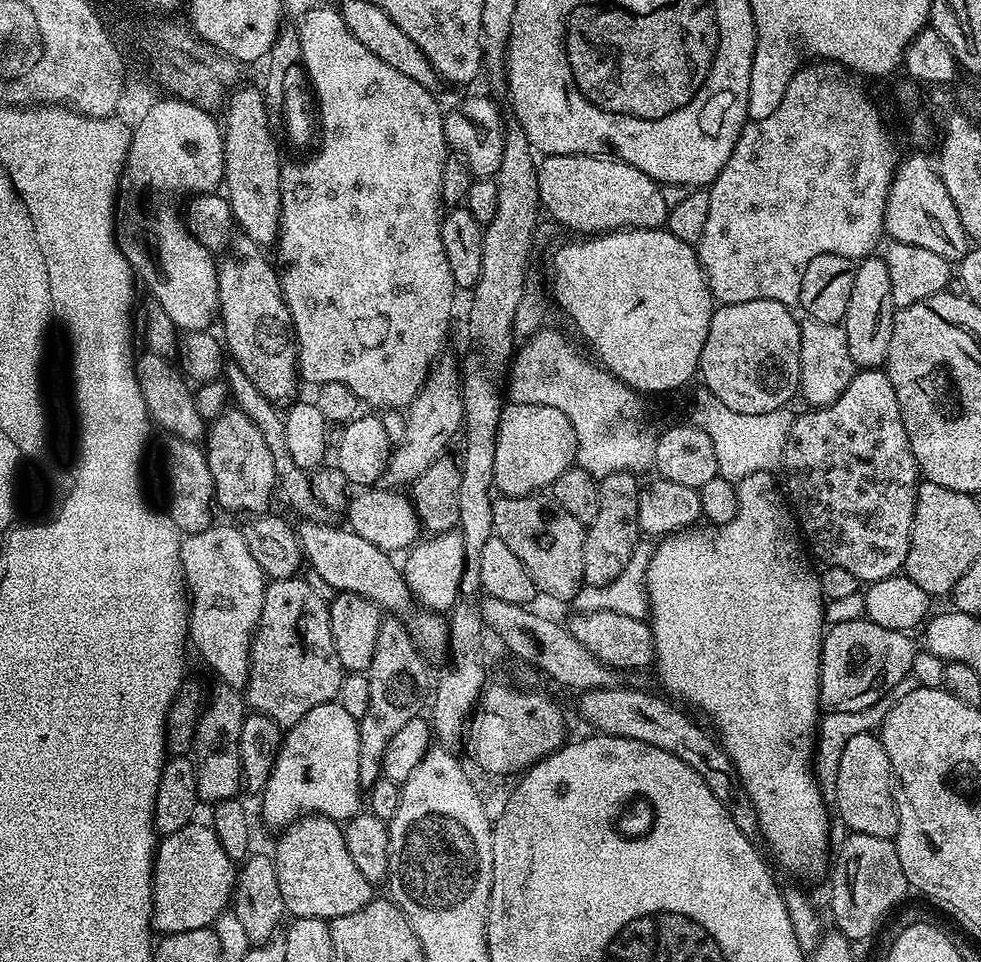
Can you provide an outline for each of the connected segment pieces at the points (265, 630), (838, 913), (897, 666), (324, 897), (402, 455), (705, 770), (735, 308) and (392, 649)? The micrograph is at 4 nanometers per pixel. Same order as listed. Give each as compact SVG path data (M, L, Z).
M300 579L272 580L265 587L260 620L252 634L252 649L248 651L248 683L242 689L249 709L268 716L284 730L294 727L301 718L310 714L310 710L314 710L314 706L333 703L340 695L346 675L334 646L329 601L323 600L306 581Z
M853 832L845 835L844 841L835 849L834 863L832 868L832 920L834 923L835 931L840 932L849 942L857 942L856 940L864 940L876 927L880 924L880 919L903 898L907 892L910 892L910 885L906 877L904 877L904 871L902 870L902 862L898 862L898 854L896 853L896 846L892 840L886 838L870 838L870 834L858 834Z
M866 618L831 625L825 631L820 651L819 700L821 709L832 713L854 713L857 710L868 709L877 701L885 699L890 694L888 692L904 678L906 680L911 673L912 663L918 651L918 645L911 640L912 638L907 632L888 630Z
M305 814L300 819L293 820L279 836L274 859L278 890L282 890L282 902L289 917L318 918L331 922L334 918L354 914L354 910L362 910L362 906L374 899L374 886L366 878L362 878L362 870L354 866L354 858L350 858L350 850L346 850L344 829L333 817L327 814Z
M448 354L441 355L439 359L437 359L436 363L432 365L432 369L428 372L426 382L422 385L422 387L420 387L420 389L418 390L418 394L415 396L415 398L413 398L411 404L408 405L406 409L406 417L407 420L405 422L406 426L405 438L402 439L402 442L399 444L399 446L393 447L392 455L388 457L388 468L387 470L385 470L382 477L383 483L387 485L389 489L392 490L400 490L403 489L405 486L411 486L412 483L415 482L417 478L426 471L428 465L433 464L435 460L441 459L443 452L440 451L442 451L443 448L446 447L447 444L450 443L451 440L455 438L455 436L457 439L458 433L461 431L462 425L464 423L464 394L462 391L462 372L459 367L456 369L455 362L452 361L450 357L448 357Z
M595 688L579 693L580 716L586 723L593 724L597 733L618 738L634 738L638 742L658 746L658 750L666 750L666 754L674 754L674 758L682 758L682 762L686 762L686 766L690 766L690 770L698 773L702 782L706 782L706 786L714 790L722 806L726 806L730 818L734 818L734 826L738 826L742 834L755 837L760 831L760 823L754 810L754 802L750 802L750 798L744 793L740 779L736 777L734 762L730 762L719 739L707 727L699 728L683 712L683 707L677 706L663 695L660 696L643 692L640 688Z
M755 300L754 302L738 302L737 304L720 304L710 318L710 330L706 334L706 342L702 346L700 366L698 369L699 379L702 384L709 388L718 398L719 402L728 406L732 411L740 414L765 414L767 411L791 405L792 395L797 395L800 386L800 326L801 321L792 317L793 309L782 302L770 302L769 300Z
M388 614L378 626L378 642L374 642L374 658L366 670L368 677L368 705L366 714L358 721L360 725L360 765L358 778L360 788L372 788L376 780L381 779L382 758L390 738L410 722L410 718L421 715L426 697L430 692L428 668L424 665L425 657L412 640L407 625L396 614Z

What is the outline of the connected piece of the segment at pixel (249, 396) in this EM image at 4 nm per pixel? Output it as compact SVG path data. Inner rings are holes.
M228 362L223 365L222 376L230 385L230 396L237 407L240 407L244 413L251 418L254 426L258 426L258 430L262 430L262 438L266 441L266 446L270 446L270 454L274 456L274 470L276 471L276 487L285 502L300 515L300 518L309 520L321 519L322 509L318 498L314 498L314 490L312 489L312 477L305 469L299 468L294 462L294 458L290 458L290 450L286 446L286 426L284 425L284 416L279 412L277 405L262 394L258 390L258 386L254 386L254 382L250 382L250 378L246 378L246 374L235 362Z

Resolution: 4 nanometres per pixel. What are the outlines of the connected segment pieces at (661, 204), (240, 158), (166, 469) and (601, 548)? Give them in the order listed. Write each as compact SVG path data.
M554 154L544 156L538 164L538 194L543 211L548 212L572 234L599 234L618 232L626 228L664 228L668 219L670 200L664 197L665 189L651 180L642 170L624 160L602 156L575 156Z
M240 86L229 93L224 106L223 183L233 221L243 235L266 248L273 245L279 235L282 159L272 138L273 129L268 122L263 91L259 87Z
M168 436L165 441L164 449L160 452L160 472L168 479L166 514L184 534L212 527L216 491L205 449L193 440L183 440L177 436Z
M631 472L610 474L599 481L600 497L598 498L598 518L587 525L582 546L582 570L584 584L602 586L614 582L618 574L630 562L642 533L637 526L638 502L642 491L640 480Z

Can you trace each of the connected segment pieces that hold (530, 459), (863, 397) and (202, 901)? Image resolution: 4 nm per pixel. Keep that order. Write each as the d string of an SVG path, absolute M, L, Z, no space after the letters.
M508 402L501 407L500 424L496 428L494 446L494 474L492 483L495 491L502 496L530 496L547 489L553 480L576 463L576 436L571 420L562 410L551 406L516 404Z
M860 370L852 377L850 386L842 390L842 394L833 404L827 404L824 408L804 410L797 415L790 426L789 436L786 438L784 459L782 463L782 484L788 487L787 499L802 525L802 536L810 549L811 555L824 566L842 566L842 570L850 570L854 578L861 582L871 582L890 578L897 575L903 569L906 562L906 554L910 550L910 530L914 518L914 506L916 505L916 485L920 483L920 467L916 465L914 454L910 450L910 442L906 434L906 426L902 422L902 414L898 406L898 398L894 394L894 386L890 382L887 371L884 370Z
M191 822L165 835L157 843L156 858L152 861L152 923L155 931L167 934L213 927L216 919L229 907L232 892L236 888L237 871L237 861L226 854L214 828L207 823Z

